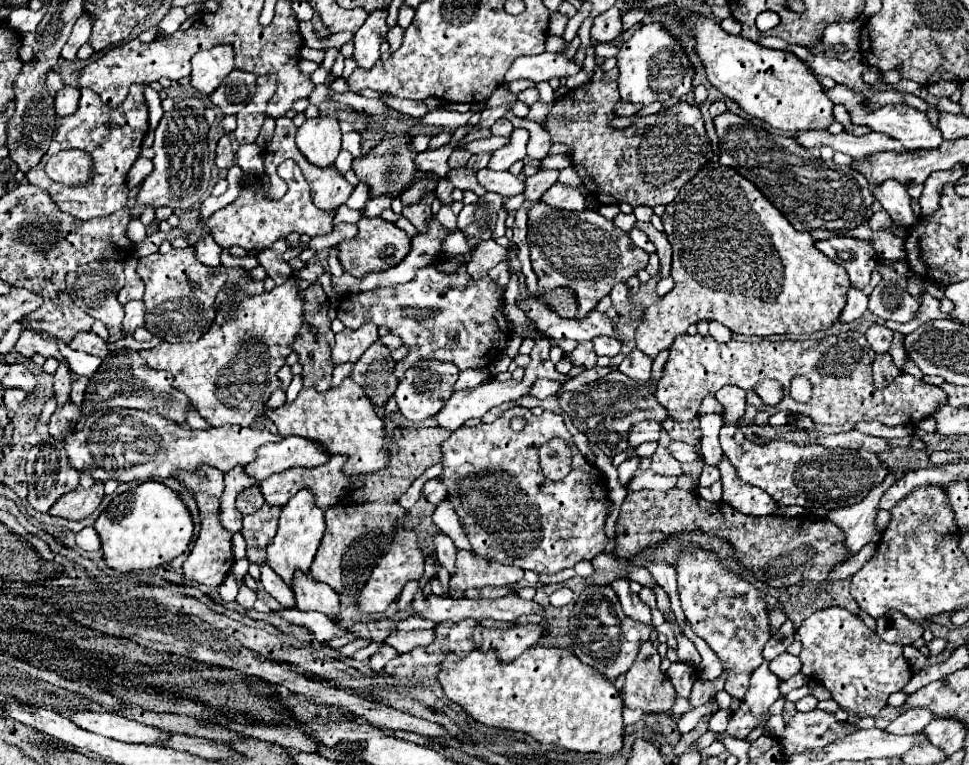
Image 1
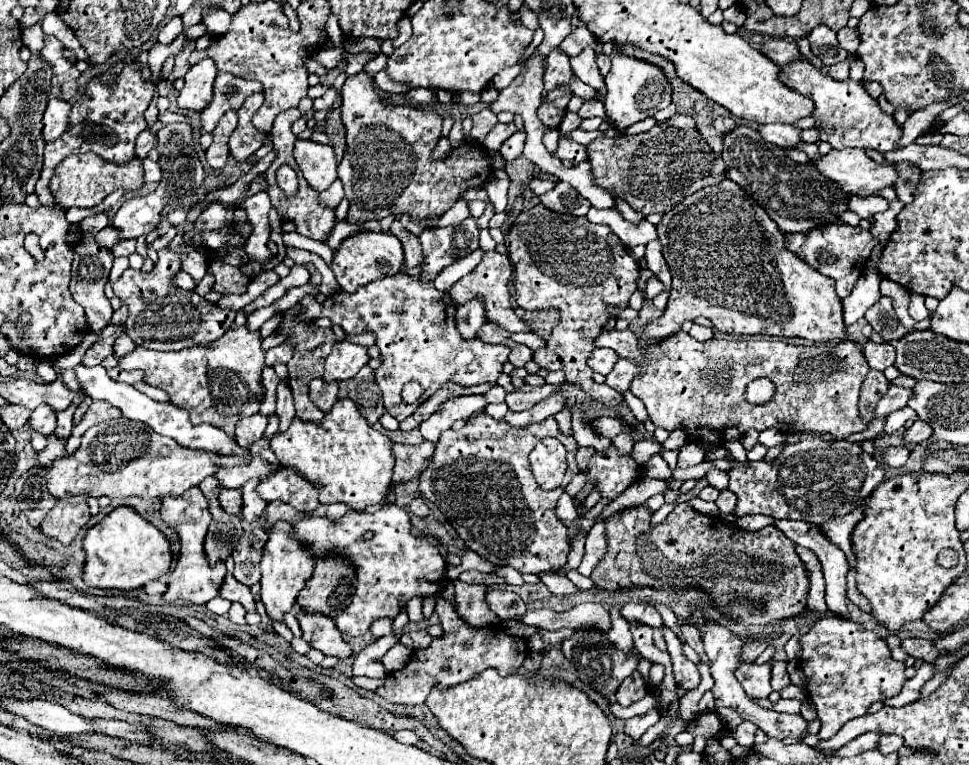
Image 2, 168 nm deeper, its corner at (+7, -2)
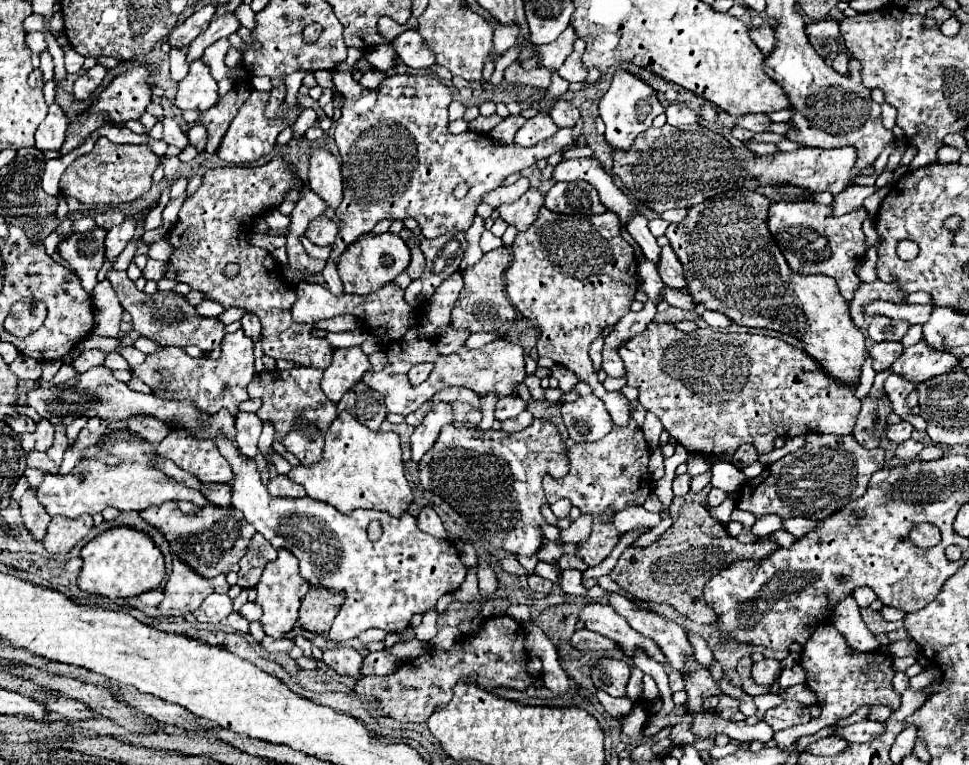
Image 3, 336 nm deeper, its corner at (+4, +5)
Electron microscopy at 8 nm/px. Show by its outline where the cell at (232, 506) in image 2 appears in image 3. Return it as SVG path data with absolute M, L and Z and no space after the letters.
M203 484L199 490L209 502L217 506L229 506L231 504L231 490L229 486L217 486L217 484Z

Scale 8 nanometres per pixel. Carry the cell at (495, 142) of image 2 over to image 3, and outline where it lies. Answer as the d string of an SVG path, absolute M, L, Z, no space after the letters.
M509 116L491 130L491 138L497 142L513 142L515 132L525 124L523 116Z

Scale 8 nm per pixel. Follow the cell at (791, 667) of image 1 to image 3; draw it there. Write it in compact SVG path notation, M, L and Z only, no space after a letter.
M795 664L793 668L785 668L785 670L781 672L781 676L779 676L781 688L789 688L789 686L801 684L801 682L805 682L805 680L807 680L807 674L805 674L805 670L803 670L799 664Z

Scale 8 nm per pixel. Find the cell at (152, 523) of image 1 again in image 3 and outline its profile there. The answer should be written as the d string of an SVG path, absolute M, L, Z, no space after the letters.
M111 528L91 540L81 550L83 568L77 578L77 586L91 596L105 596L109 600L133 598L149 590L157 590L165 576L165 562L161 550L149 536L131 528Z

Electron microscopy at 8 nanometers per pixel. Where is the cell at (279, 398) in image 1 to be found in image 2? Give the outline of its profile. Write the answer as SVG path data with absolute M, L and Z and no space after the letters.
M254 413L252 417L238 421L236 433L234 433L238 445L244 447L244 449L248 449L256 439L260 439L264 435L266 423L268 423L268 419L262 413Z

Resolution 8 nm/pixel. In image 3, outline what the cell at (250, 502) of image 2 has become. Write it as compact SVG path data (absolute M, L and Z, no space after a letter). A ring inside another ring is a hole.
M221 442L219 446L221 454L231 464L233 472L237 474L237 492L233 490L231 502L237 510L241 510L249 524L255 526L257 532L261 532L275 550L285 548L299 560L299 574L309 586L313 588L327 588L333 592L345 592L343 606L339 614L335 616L335 622L329 630L329 638L333 642L347 642L355 636L359 636L363 630L369 628L381 628L385 632L403 632L409 628L409 622L413 614L425 614L431 610L437 600L443 594L455 592L463 582L467 574L467 566L461 560L459 550L453 542L441 540L435 536L429 536L417 528L417 522L411 514L403 514L399 520L379 512L379 510L355 510L353 514L345 516L339 510L333 510L333 506L313 500L313 498L271 498L267 494L265 484L259 478L259 472L255 468L255 460L245 458L239 450L233 450L229 442ZM371 520L379 520L383 524L383 536L377 542L371 542L367 538L367 524Z

